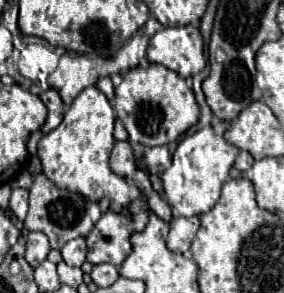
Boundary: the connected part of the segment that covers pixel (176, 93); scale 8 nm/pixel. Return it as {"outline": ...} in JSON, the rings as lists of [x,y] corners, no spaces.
{"outline":[[[152,63],[148,69],[134,67],[122,75],[122,83],[116,87],[112,101],[116,117],[122,119],[130,143],[140,143],[146,147],[168,145],[198,123],[200,109],[194,99],[194,91],[184,83],[184,79],[166,69],[164,65]]]}

